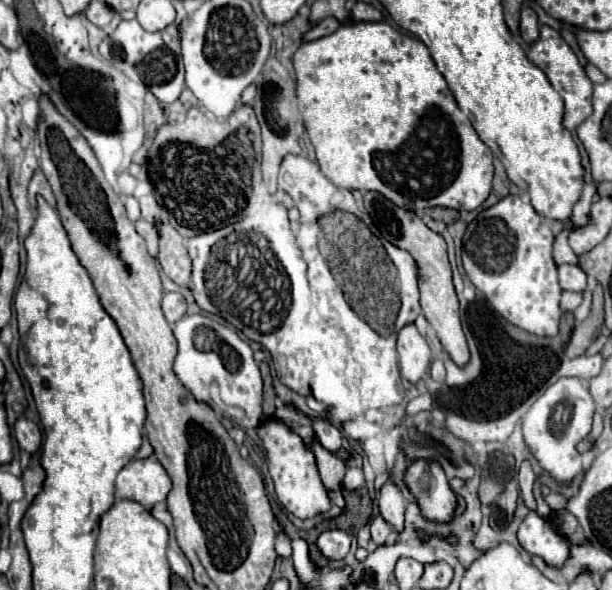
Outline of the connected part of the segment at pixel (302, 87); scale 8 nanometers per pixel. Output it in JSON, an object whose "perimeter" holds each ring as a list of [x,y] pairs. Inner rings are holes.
{"perimeter":[[[349,22],[333,34],[303,42],[295,56],[297,104],[321,172],[347,190],[373,190],[393,204],[421,212],[433,206],[475,210],[491,192],[493,154],[457,106],[427,46],[385,22]]]}

